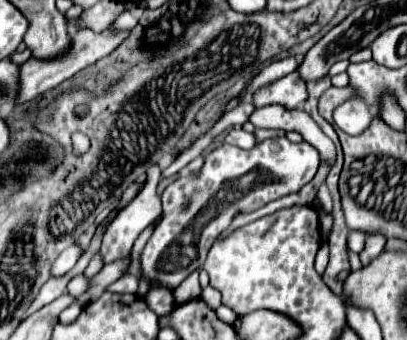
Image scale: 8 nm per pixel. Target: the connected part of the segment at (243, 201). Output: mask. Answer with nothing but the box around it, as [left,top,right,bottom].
[140,138,318,290]

